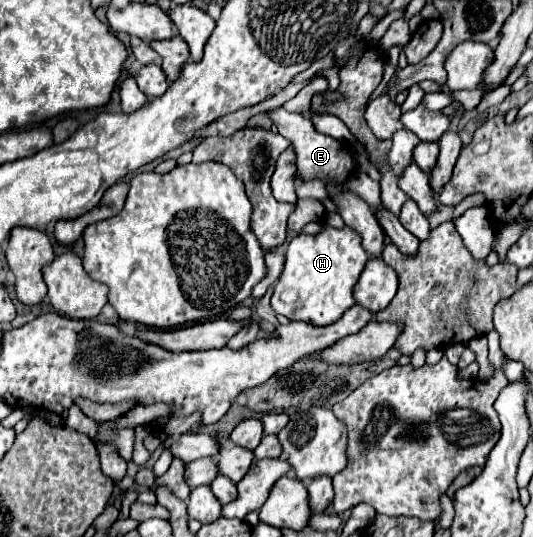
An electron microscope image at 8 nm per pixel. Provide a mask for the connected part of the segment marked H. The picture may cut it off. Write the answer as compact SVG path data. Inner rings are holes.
M324 228L322 232L310 236L310 234L298 234L286 250L286 266L284 272L278 280L278 284L274 286L274 294L272 294L272 308L276 314L284 314L288 320L300 320L300 322L312 322L316 326L326 326L336 322L348 308L354 306L354 298L352 298L352 288L358 282L364 266L366 266L368 254L360 244L360 236L350 230L350 228Z

